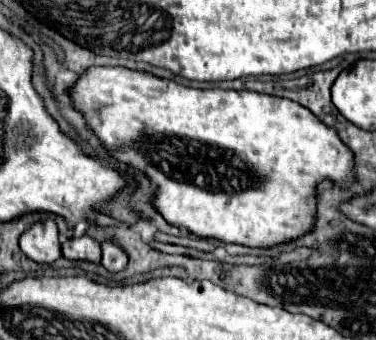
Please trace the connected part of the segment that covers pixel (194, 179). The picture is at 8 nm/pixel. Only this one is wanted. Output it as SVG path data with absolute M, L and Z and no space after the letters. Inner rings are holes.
M91 67L69 89L73 107L87 119L87 127L99 137L99 141L105 145L109 155L117 159L119 163L125 163L133 167L135 171L145 173L151 183L155 185L155 193L151 199L151 205L163 215L163 219L175 227L185 227L191 233L199 237L213 237L225 243L241 243L247 247L271 247L289 239L297 239L313 229L313 217L315 217L315 189L323 179L337 181L341 185L349 185L353 179L353 153L343 145L343 141L337 137L337 133L323 125L309 109L303 105L281 99L275 95L255 93L255 91L227 91L227 89L191 89L185 85L179 85L169 79L159 79L149 73L131 71L125 67Z

